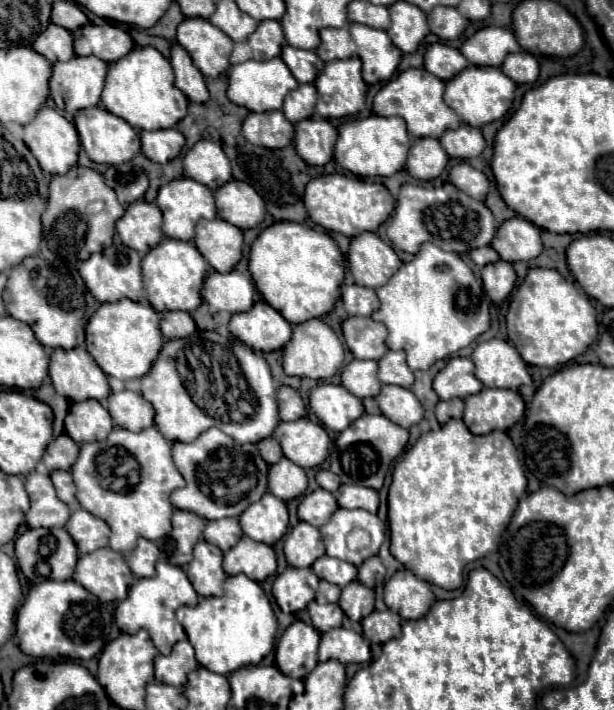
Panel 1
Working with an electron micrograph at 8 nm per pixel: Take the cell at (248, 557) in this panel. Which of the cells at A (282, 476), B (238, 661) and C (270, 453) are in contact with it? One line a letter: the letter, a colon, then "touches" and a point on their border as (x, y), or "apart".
A: apart
B: touches (246, 576)
C: apart

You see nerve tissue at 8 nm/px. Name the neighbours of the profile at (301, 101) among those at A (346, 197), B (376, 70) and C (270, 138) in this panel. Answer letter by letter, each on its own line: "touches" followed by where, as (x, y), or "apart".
A: apart
B: apart
C: touches (287, 118)

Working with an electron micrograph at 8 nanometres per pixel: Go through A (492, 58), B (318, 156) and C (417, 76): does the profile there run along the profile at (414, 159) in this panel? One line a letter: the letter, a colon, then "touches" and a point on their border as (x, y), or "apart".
A: apart
B: apart
C: touches (426, 137)

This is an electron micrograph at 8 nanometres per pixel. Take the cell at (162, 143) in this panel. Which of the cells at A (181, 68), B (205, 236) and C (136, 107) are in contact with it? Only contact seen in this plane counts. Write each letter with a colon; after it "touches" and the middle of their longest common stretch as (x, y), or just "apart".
A: apart
B: apart
C: touches (157, 129)

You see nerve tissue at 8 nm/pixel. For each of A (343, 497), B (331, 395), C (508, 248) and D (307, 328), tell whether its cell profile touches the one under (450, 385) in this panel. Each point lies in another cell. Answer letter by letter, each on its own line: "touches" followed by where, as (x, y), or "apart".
A: apart
B: apart
C: apart
D: apart

